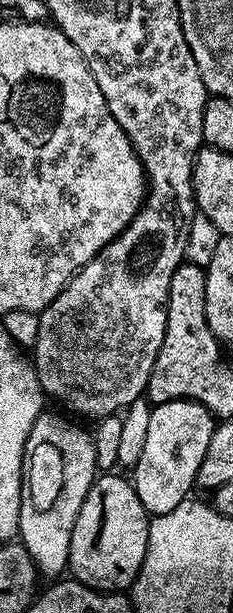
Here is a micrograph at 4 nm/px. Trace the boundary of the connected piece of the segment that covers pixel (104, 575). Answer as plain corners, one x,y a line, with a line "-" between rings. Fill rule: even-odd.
104,472
93,481
92,487
82,500
82,508
78,512
78,520
74,524
74,532
70,540
68,566
71,577
75,581
91,586
94,590
105,592
124,592
135,583
140,575
140,569
148,547
148,524
150,515
144,509
142,500
138,500
135,485
124,478
119,478
116,472

